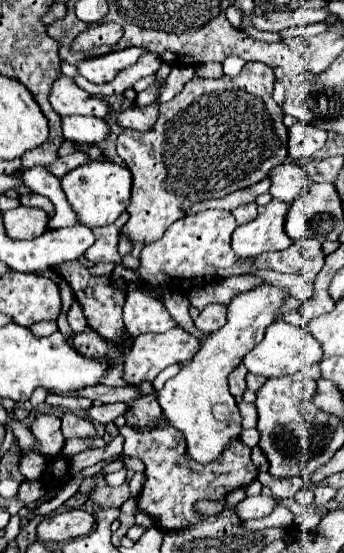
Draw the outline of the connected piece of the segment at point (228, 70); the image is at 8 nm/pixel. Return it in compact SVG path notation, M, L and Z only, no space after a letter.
M228 56L226 60L224 60L224 74L228 74L228 76L236 76L238 72L242 72L242 66L244 66L246 62L242 60L242 58L238 58L238 56Z

